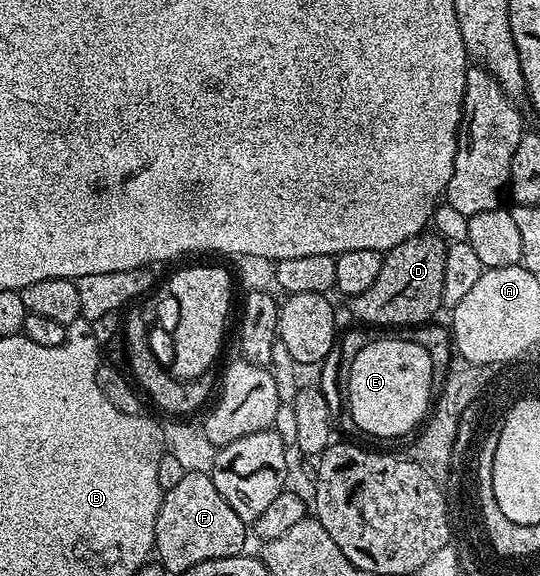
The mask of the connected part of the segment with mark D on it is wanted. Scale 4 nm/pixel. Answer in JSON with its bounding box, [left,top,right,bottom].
[349,234,448,329]

